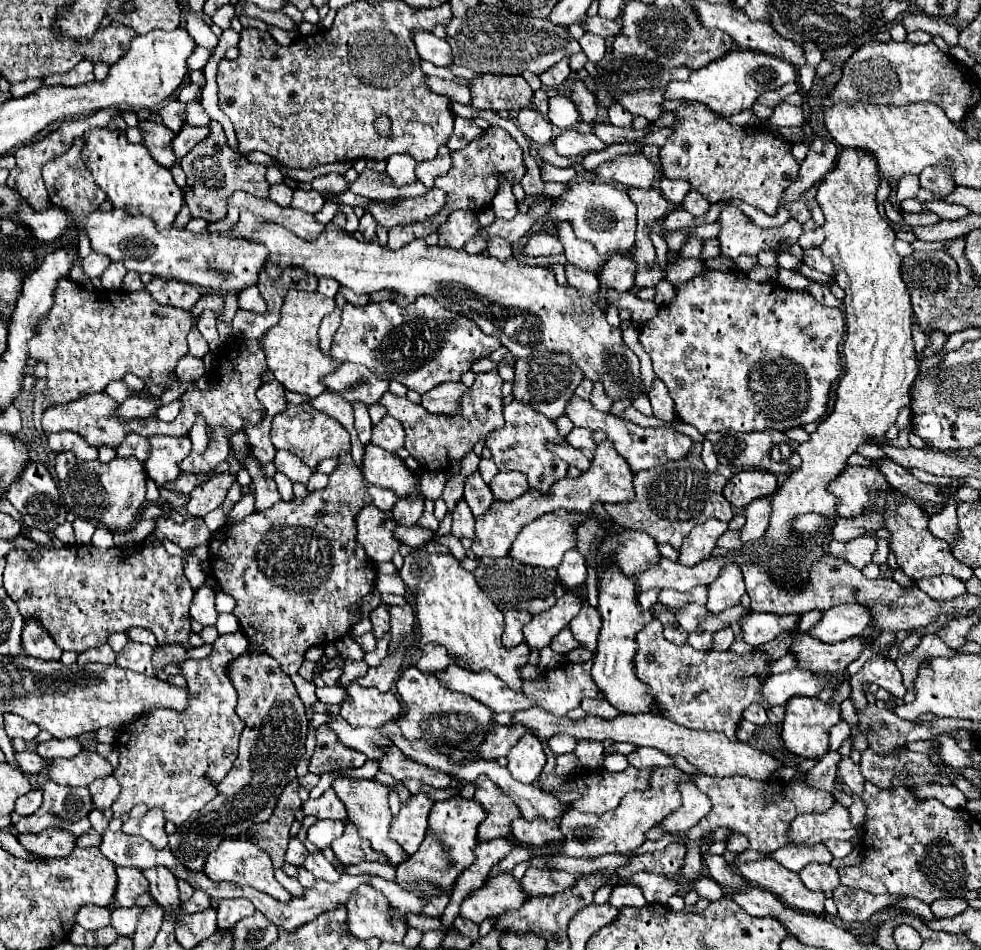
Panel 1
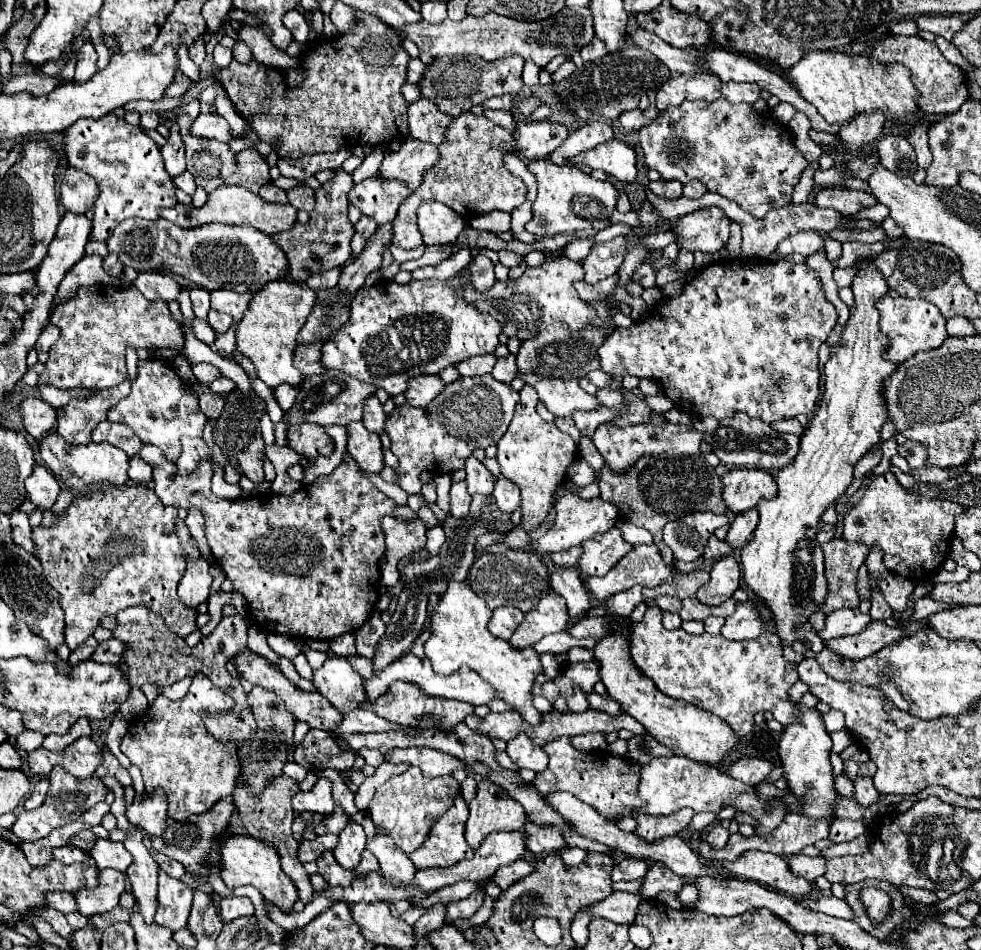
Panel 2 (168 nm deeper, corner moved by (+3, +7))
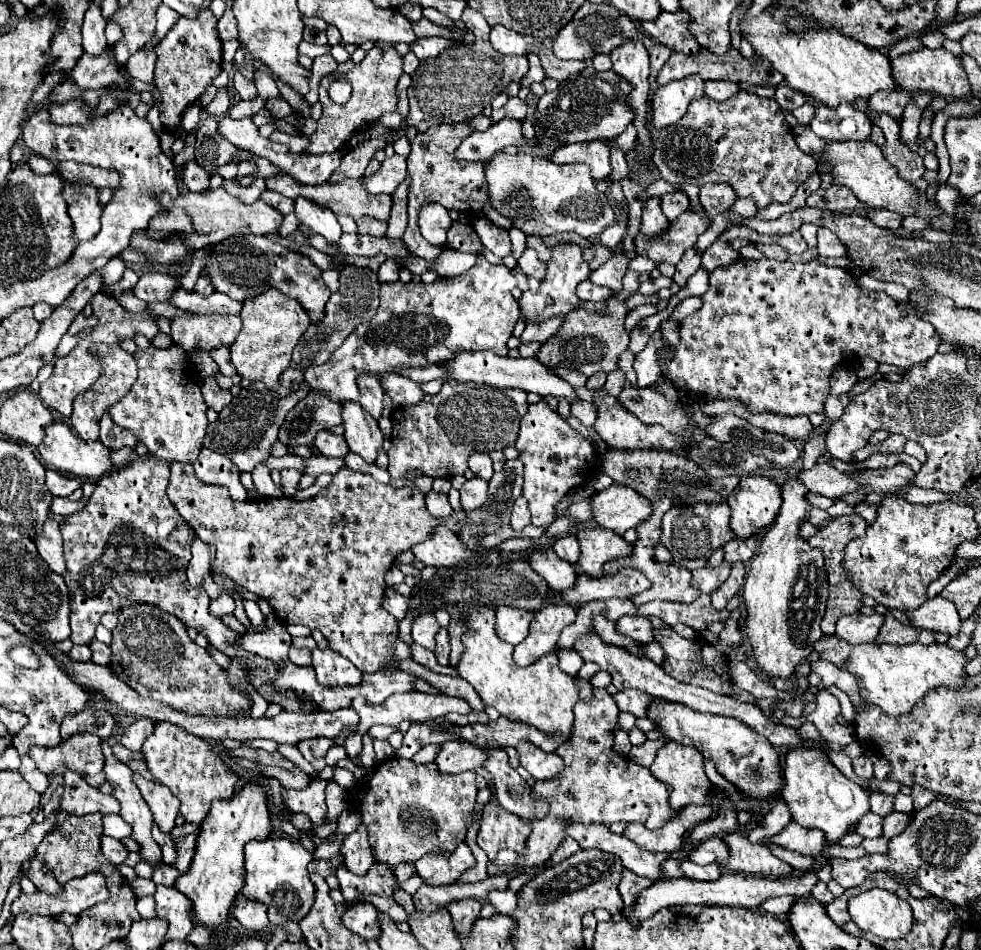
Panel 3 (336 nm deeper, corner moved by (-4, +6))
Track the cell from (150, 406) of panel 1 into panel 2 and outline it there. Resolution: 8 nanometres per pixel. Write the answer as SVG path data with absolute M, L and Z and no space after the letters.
M127 377L119 387L107 391L97 391L87 399L71 399L67 405L57 409L57 433L71 445L81 445L91 441L91 431L101 423L107 411L125 399L131 389L131 379Z

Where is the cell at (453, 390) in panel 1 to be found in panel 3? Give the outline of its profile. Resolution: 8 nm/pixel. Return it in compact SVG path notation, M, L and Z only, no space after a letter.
M390 374L390 376L382 376L382 388L386 390L386 394L392 398L394 404L404 404L404 406L412 406L412 404L420 404L422 398L426 396L422 386L412 382L406 376L400 374Z

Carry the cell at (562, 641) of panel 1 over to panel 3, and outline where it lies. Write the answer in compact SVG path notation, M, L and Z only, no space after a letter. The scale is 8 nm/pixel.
M622 616L616 622L616 632L636 642L652 642L652 624L644 616Z

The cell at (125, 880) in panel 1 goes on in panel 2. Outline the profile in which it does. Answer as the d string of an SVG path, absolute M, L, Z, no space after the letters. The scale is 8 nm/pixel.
M99 869L99 887L89 887L89 891L77 891L75 903L79 913L91 917L95 913L105 913L119 903L119 895L123 893L125 873L115 869Z

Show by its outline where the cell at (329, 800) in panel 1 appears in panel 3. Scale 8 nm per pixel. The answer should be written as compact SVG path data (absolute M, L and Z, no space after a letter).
M316 778L310 782L306 790L284 790L284 804L292 812L306 814L314 826L326 826L326 780Z

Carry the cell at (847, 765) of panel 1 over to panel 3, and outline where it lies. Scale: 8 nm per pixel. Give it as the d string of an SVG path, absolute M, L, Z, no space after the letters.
M870 792L870 810L878 816L888 816L892 814L892 804L894 804L894 796L882 794L882 792Z

